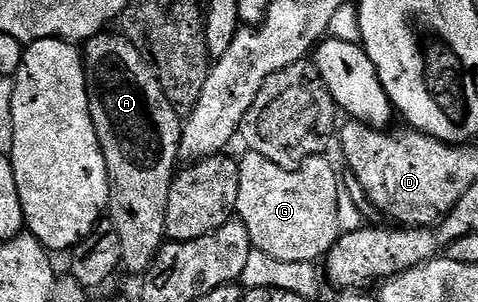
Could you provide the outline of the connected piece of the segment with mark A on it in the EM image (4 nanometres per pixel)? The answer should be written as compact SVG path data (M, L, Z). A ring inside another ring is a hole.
M106 30L85 41L84 59L88 87L96 101L92 108L94 125L98 131L98 141L102 143L102 153L110 175L108 216L114 219L112 228L120 238L124 268L142 274L153 264L162 245L168 240L166 234L168 194L180 164L183 121L178 120L179 109L175 108L164 94L162 84L145 51L135 46L125 34L117 35L113 36L110 30Z

